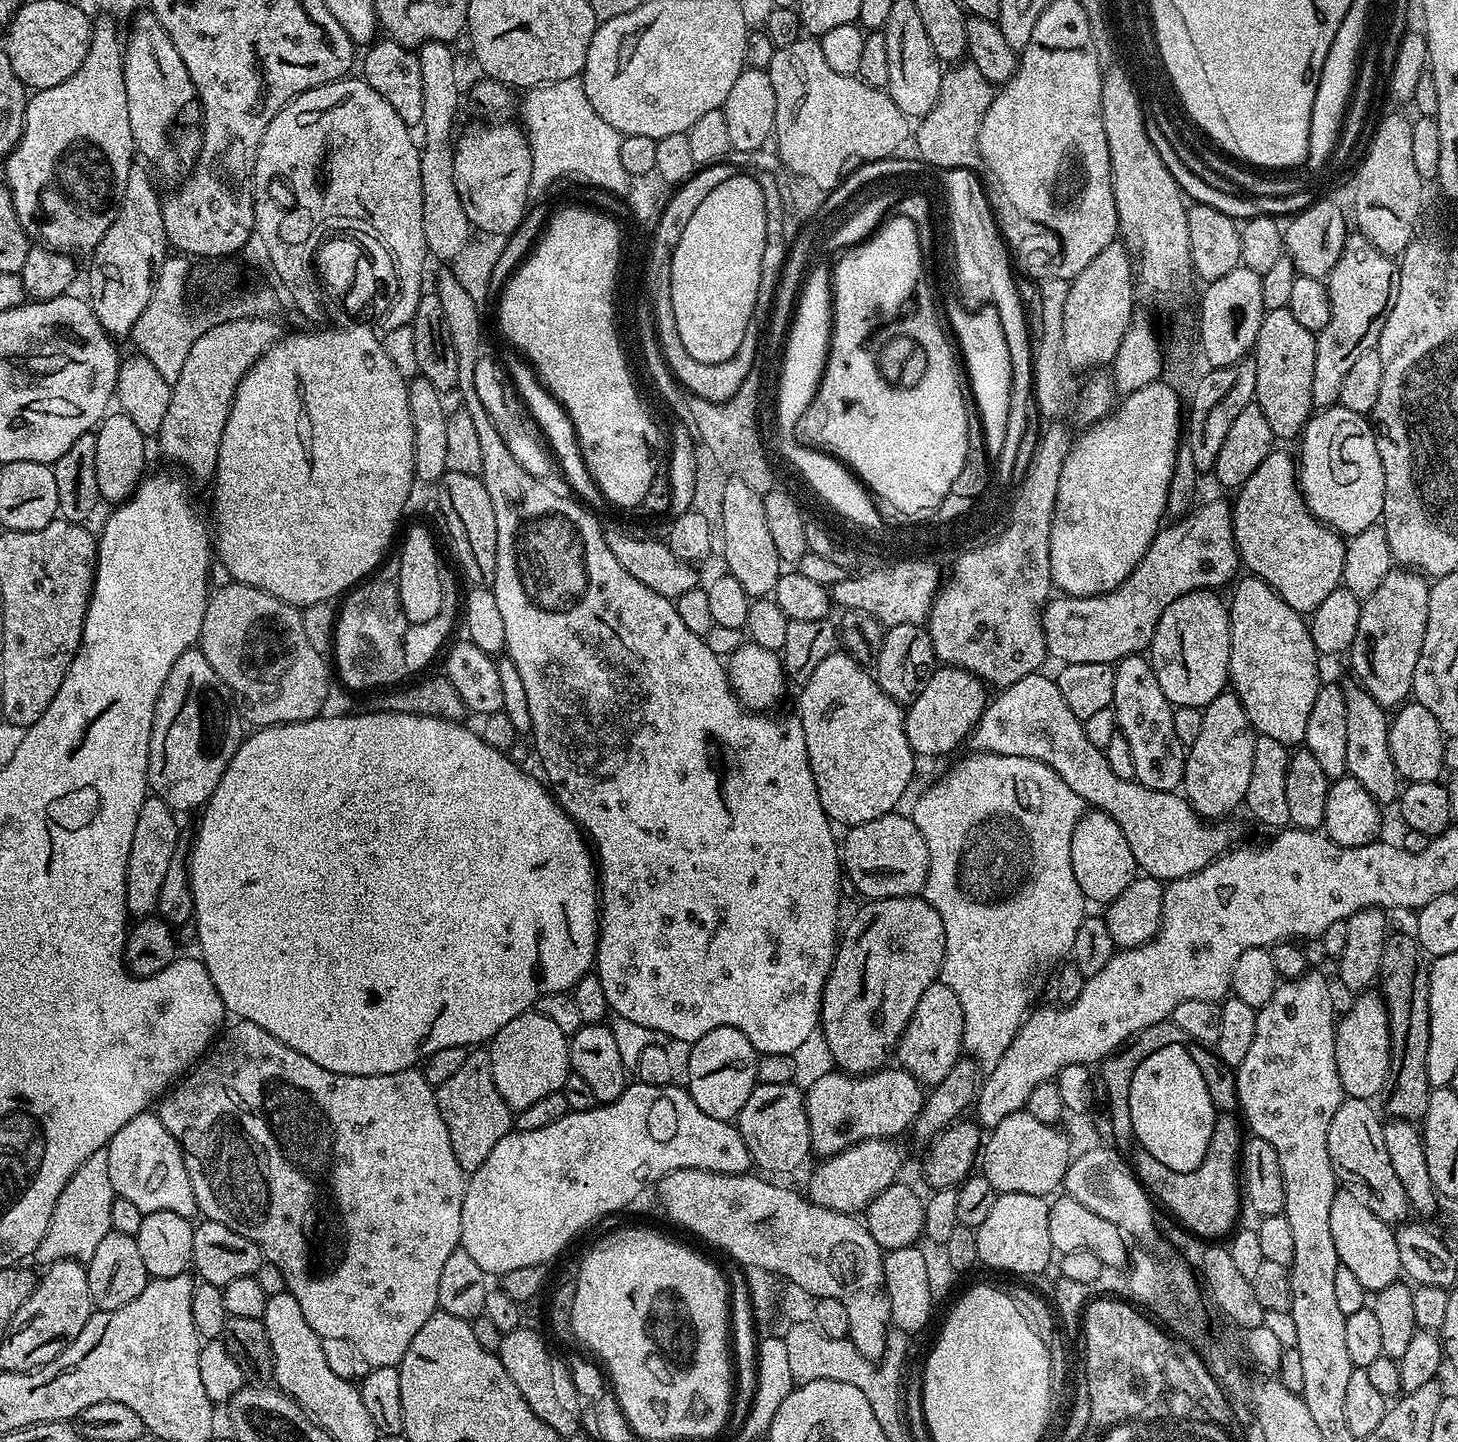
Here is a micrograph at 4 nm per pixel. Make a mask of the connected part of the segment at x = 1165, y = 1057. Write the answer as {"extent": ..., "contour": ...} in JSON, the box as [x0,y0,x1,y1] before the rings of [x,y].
{"extent":[1128,1044,1218,1172],"contour":[[[1175,1044],[1154,1050],[1154,1054],[1143,1060],[1138,1070],[1134,1070],[1128,1091],[1135,1143],[1170,1170],[1182,1172],[1202,1165],[1218,1115],[1204,1069],[1196,1061],[1195,1055],[1186,1049],[1184,1044]]]}

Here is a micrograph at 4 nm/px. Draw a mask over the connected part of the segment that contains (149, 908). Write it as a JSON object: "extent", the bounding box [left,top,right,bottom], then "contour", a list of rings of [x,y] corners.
{"extent":[126,794,182,919],"contour":[[[154,794],[145,796],[142,810],[138,810],[138,823],[134,825],[134,842],[130,842],[130,854],[126,866],[127,910],[133,919],[148,918],[157,911],[158,895],[164,877],[176,845],[182,840],[176,819],[178,819],[177,813],[170,806],[166,806],[166,802],[162,802]]]}

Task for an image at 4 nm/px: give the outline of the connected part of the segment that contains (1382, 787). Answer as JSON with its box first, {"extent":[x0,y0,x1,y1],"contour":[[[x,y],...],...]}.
{"extent":[1344,682,1402,805],"contour":[[[1352,682],[1344,688],[1346,698],[1346,766],[1347,775],[1353,776],[1375,798],[1377,804],[1395,805],[1400,799],[1402,778],[1394,766],[1394,758],[1390,754],[1390,738],[1388,737],[1389,713],[1365,688]]]}

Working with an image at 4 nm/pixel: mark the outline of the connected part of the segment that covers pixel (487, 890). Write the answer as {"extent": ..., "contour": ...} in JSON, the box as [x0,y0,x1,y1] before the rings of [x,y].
{"extent":[187,710,600,1076],"contour":[[[368,710],[368,712],[360,712],[360,713],[358,713],[358,714],[357,714],[357,716],[328,716],[328,715],[329,715],[329,714],[321,714],[321,715],[318,715],[318,716],[316,716],[316,717],[314,717],[314,718],[313,718],[313,719],[312,719],[312,720],[303,720],[303,721],[302,721],[302,722],[294,722],[294,723],[293,723],[293,724],[271,724],[271,726],[270,726],[270,727],[268,727],[268,728],[260,728],[260,729],[259,729],[259,730],[256,730],[256,731],[253,731],[253,732],[256,732],[256,733],[254,733],[254,734],[253,734],[253,736],[252,736],[252,737],[250,737],[250,738],[249,738],[249,740],[248,740],[248,737],[247,737],[247,738],[244,738],[244,739],[241,739],[241,741],[240,741],[240,749],[238,749],[238,750],[237,750],[237,752],[236,752],[236,753],[235,753],[235,754],[234,754],[234,758],[233,758],[233,759],[232,759],[232,761],[231,761],[231,762],[229,762],[229,763],[228,763],[228,765],[227,765],[227,766],[226,766],[226,770],[225,770],[225,771],[224,771],[224,773],[223,773],[223,774],[222,774],[222,778],[221,778],[221,779],[220,779],[220,781],[219,781],[219,782],[218,782],[218,786],[217,786],[217,787],[216,787],[216,789],[215,789],[215,790],[214,790],[214,794],[213,794],[213,795],[212,795],[212,796],[211,796],[211,797],[210,797],[210,798],[209,798],[209,799],[208,799],[208,802],[207,802],[207,804],[205,804],[205,805],[203,805],[203,808],[202,808],[202,811],[201,811],[201,812],[200,812],[200,813],[199,813],[199,815],[200,815],[200,814],[201,814],[201,816],[200,816],[200,825],[198,825],[198,826],[197,826],[197,828],[196,828],[196,841],[194,841],[194,842],[193,842],[193,844],[192,844],[192,842],[191,842],[191,844],[190,844],[190,855],[189,855],[189,857],[188,857],[188,859],[187,859],[187,865],[188,865],[188,867],[189,867],[189,869],[190,869],[190,873],[191,873],[191,886],[192,886],[192,896],[193,896],[193,910],[194,910],[194,912],[195,912],[195,915],[194,915],[194,919],[195,919],[195,922],[196,922],[196,924],[197,924],[197,928],[198,928],[198,939],[199,939],[199,941],[200,941],[200,942],[201,942],[201,946],[202,946],[202,954],[201,954],[201,956],[200,956],[200,959],[201,959],[201,960],[203,960],[203,962],[204,962],[204,965],[205,965],[205,966],[206,966],[206,970],[207,970],[207,971],[208,971],[208,973],[209,973],[209,974],[210,974],[210,978],[211,978],[211,979],[212,979],[212,981],[213,981],[213,982],[214,982],[214,986],[215,986],[215,987],[216,987],[216,989],[217,989],[217,990],[218,990],[218,994],[219,994],[219,995],[220,995],[220,997],[221,997],[221,998],[222,998],[222,1002],[223,1002],[223,1003],[224,1003],[224,1006],[225,1006],[225,1009],[227,1009],[227,1011],[228,1011],[228,1012],[229,1012],[229,1013],[231,1013],[231,1015],[232,1015],[232,1012],[233,1012],[233,1014],[234,1014],[234,1015],[236,1015],[236,1018],[239,1018],[239,1019],[240,1019],[240,1020],[249,1020],[249,1021],[250,1021],[250,1022],[254,1022],[254,1023],[255,1023],[255,1024],[257,1024],[257,1025],[258,1025],[258,1026],[262,1026],[262,1030],[266,1030],[266,1031],[267,1031],[267,1032],[268,1032],[268,1033],[270,1033],[270,1034],[271,1034],[271,1036],[273,1036],[273,1037],[274,1037],[274,1038],[278,1038],[278,1042],[282,1042],[282,1043],[283,1043],[283,1044],[285,1044],[285,1045],[286,1045],[286,1046],[290,1046],[290,1047],[291,1047],[291,1048],[293,1048],[293,1049],[294,1049],[294,1050],[298,1050],[298,1054],[302,1054],[302,1055],[303,1055],[303,1056],[305,1056],[305,1057],[306,1057],[306,1058],[310,1058],[310,1062],[318,1062],[318,1066],[322,1066],[322,1067],[323,1067],[323,1068],[325,1068],[325,1069],[326,1069],[326,1070],[334,1070],[334,1071],[335,1071],[335,1072],[337,1072],[337,1073],[338,1073],[338,1074],[346,1074],[346,1075],[347,1075],[347,1076],[377,1076],[377,1075],[378,1075],[378,1074],[394,1074],[394,1073],[395,1073],[395,1072],[401,1072],[401,1071],[402,1071],[402,1070],[406,1070],[406,1069],[407,1069],[407,1068],[416,1068],[416,1067],[417,1067],[417,1065],[419,1065],[419,1064],[420,1064],[420,1063],[421,1063],[421,1062],[423,1062],[423,1061],[425,1061],[425,1060],[427,1060],[427,1059],[428,1059],[428,1056],[429,1056],[429,1055],[430,1055],[430,1054],[434,1054],[434,1053],[435,1053],[435,1052],[437,1052],[437,1051],[438,1051],[438,1050],[446,1050],[446,1046],[462,1046],[462,1047],[463,1047],[463,1048],[468,1048],[468,1047],[469,1047],[469,1046],[484,1046],[484,1045],[487,1045],[487,1044],[488,1044],[488,1043],[489,1043],[489,1042],[490,1042],[490,1041],[491,1041],[491,1040],[492,1040],[492,1039],[493,1039],[493,1038],[494,1038],[494,1037],[495,1037],[495,1036],[496,1036],[496,1035],[497,1035],[497,1034],[498,1034],[498,1030],[502,1030],[502,1026],[506,1026],[506,1022],[510,1022],[510,1021],[511,1021],[511,1020],[513,1020],[513,1019],[514,1019],[514,1018],[518,1018],[518,1017],[519,1017],[519,1016],[520,1016],[520,1015],[522,1015],[522,1013],[524,1013],[524,1012],[526,1012],[526,1011],[529,1011],[529,1009],[531,1009],[531,1008],[532,1008],[532,1007],[533,1007],[533,1006],[534,1006],[534,1005],[535,1005],[535,1004],[536,1004],[536,1003],[537,1003],[537,1002],[538,1002],[538,998],[542,998],[542,997],[543,997],[543,996],[545,996],[545,995],[546,995],[546,994],[554,994],[554,993],[555,993],[555,992],[568,992],[568,991],[569,991],[569,990],[571,990],[571,989],[573,989],[573,988],[575,988],[575,987],[576,987],[576,984],[577,984],[577,982],[579,982],[579,981],[580,981],[580,980],[581,980],[581,979],[582,979],[582,977],[583,977],[583,976],[587,976],[587,975],[589,975],[589,973],[591,973],[591,972],[592,972],[592,971],[593,971],[593,968],[594,968],[594,965],[595,965],[595,963],[596,963],[596,937],[597,937],[597,935],[598,935],[598,933],[599,933],[599,930],[600,930],[600,902],[599,902],[599,899],[598,899],[598,868],[597,868],[597,865],[596,865],[596,864],[595,864],[595,863],[594,863],[594,852],[593,852],[593,849],[592,849],[592,848],[591,848],[591,847],[590,847],[590,844],[589,844],[589,841],[588,841],[588,840],[587,840],[587,839],[586,839],[586,837],[585,837],[585,835],[584,835],[584,833],[583,833],[583,831],[582,831],[582,829],[580,829],[580,828],[579,828],[579,826],[578,826],[578,825],[577,825],[577,824],[576,824],[576,823],[574,823],[574,821],[573,821],[573,820],[571,820],[571,818],[570,818],[570,817],[569,817],[569,816],[568,816],[568,815],[567,815],[567,814],[566,814],[566,810],[565,810],[565,809],[564,809],[564,808],[563,808],[563,807],[562,807],[562,805],[560,805],[560,804],[559,804],[559,803],[558,803],[558,801],[557,801],[557,800],[556,800],[556,797],[555,797],[555,796],[553,796],[553,795],[552,795],[552,793],[551,793],[551,791],[549,791],[549,789],[548,789],[548,788],[547,788],[547,787],[545,787],[545,785],[544,785],[544,784],[543,784],[543,783],[541,783],[541,781],[540,781],[540,780],[539,780],[539,779],[537,779],[537,780],[538,780],[538,781],[536,781],[536,780],[535,780],[535,778],[534,778],[534,777],[532,777],[532,776],[531,776],[531,774],[530,774],[530,773],[528,773],[528,772],[523,772],[523,770],[522,770],[522,769],[520,769],[520,768],[519,768],[519,766],[518,766],[518,765],[516,765],[516,764],[515,764],[515,762],[514,762],[514,761],[512,761],[512,760],[511,760],[511,758],[510,758],[510,756],[511,756],[511,755],[508,755],[508,754],[505,754],[505,753],[504,753],[504,752],[503,752],[503,751],[500,751],[500,750],[498,750],[498,749],[495,749],[495,748],[494,748],[494,746],[490,746],[490,745],[488,745],[488,744],[487,744],[487,742],[485,742],[485,741],[484,741],[484,740],[483,740],[483,738],[482,738],[482,736],[481,736],[481,733],[480,733],[480,732],[479,732],[479,731],[476,731],[476,730],[474,730],[474,732],[471,732],[471,730],[470,730],[470,729],[468,729],[468,728],[467,728],[467,726],[466,726],[466,725],[467,725],[467,723],[464,723],[464,722],[457,722],[457,721],[454,721],[454,720],[443,720],[443,719],[442,719],[442,718],[438,718],[438,717],[437,717],[437,716],[420,716],[420,715],[416,715],[416,714],[414,714],[414,713],[392,713],[392,712],[382,712],[382,711],[375,711],[375,710]]]}

